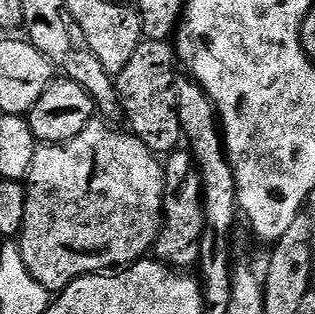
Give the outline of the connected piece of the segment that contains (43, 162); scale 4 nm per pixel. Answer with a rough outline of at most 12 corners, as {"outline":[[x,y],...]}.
{"outline":[[94,120],[38,145],[19,245],[51,292],[154,249],[162,159]]}

